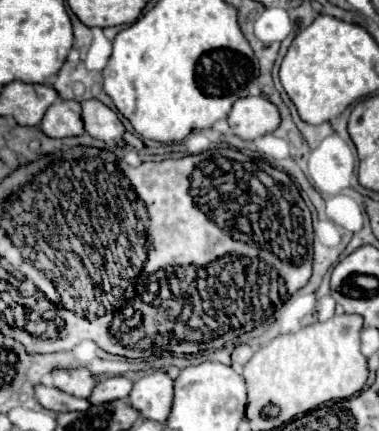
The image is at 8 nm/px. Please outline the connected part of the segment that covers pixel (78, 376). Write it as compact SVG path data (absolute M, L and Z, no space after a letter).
M87 368L51 372L51 384L77 398L89 398L91 390L95 390L95 382L95 376Z

